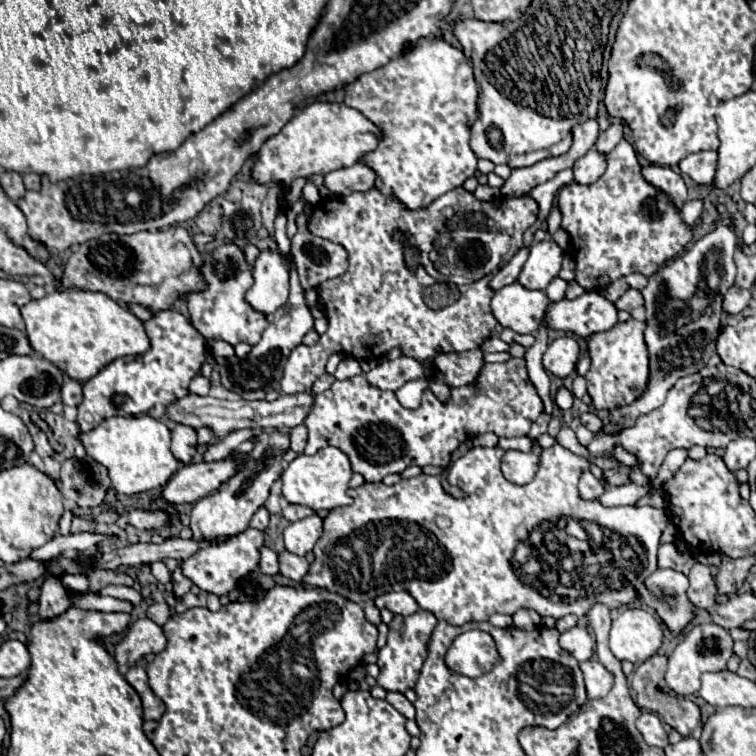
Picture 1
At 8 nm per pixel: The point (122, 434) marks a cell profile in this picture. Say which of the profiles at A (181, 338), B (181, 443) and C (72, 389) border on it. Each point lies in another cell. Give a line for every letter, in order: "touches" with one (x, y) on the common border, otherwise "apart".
A: touches (112, 417)
B: touches (170, 447)
C: apart

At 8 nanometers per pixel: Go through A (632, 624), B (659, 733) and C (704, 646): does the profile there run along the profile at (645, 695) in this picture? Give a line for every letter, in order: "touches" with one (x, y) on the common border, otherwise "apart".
A: touches (646, 659)
B: touches (656, 714)
C: touches (669, 686)

